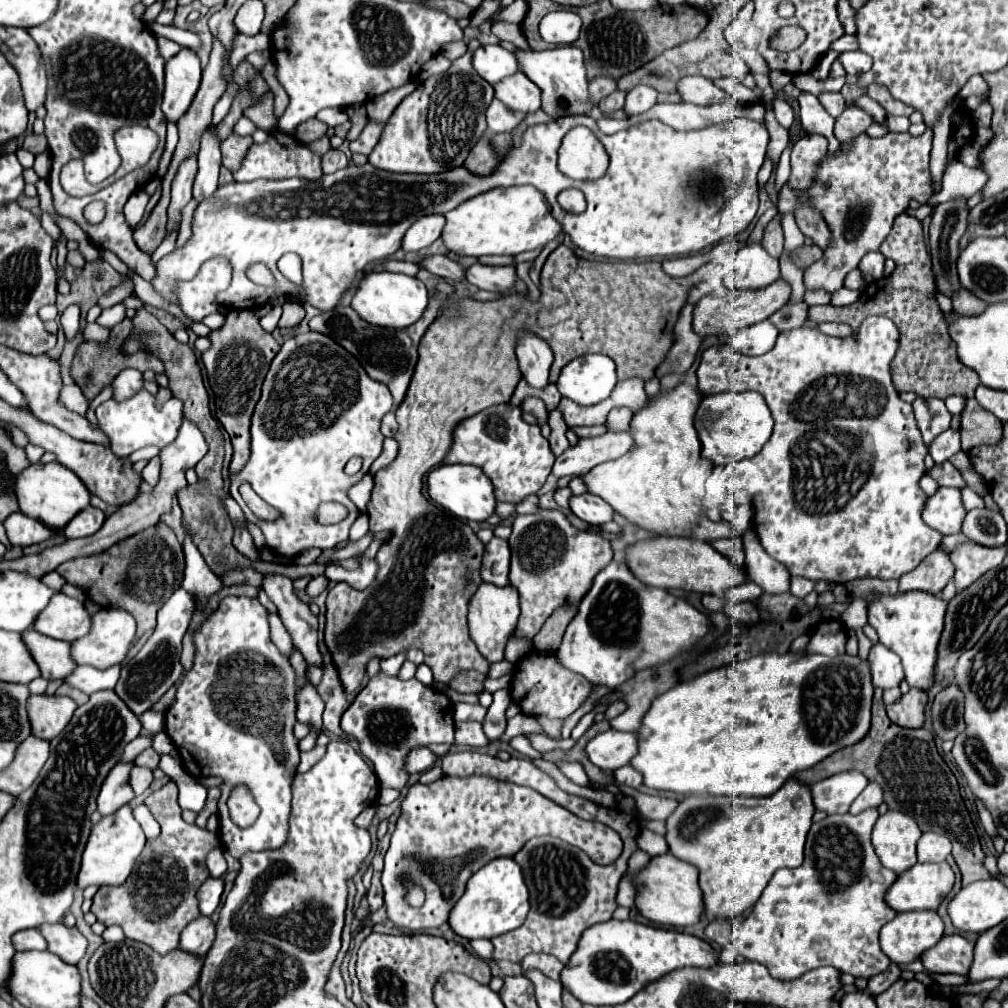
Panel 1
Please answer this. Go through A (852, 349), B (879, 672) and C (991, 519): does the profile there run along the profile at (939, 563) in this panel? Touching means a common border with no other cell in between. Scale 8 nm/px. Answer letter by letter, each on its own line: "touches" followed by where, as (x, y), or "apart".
A: touches (919, 562)
B: apart
C: apart

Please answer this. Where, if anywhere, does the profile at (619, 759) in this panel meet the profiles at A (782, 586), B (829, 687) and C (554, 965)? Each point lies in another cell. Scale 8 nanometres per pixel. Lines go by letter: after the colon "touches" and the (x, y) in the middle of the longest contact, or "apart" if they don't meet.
A: apart
B: touches (637, 747)
C: apart

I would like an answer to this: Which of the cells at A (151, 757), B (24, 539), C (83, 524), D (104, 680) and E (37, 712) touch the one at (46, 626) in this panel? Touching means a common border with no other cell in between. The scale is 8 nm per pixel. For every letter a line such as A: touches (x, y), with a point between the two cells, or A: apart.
A: apart
B: apart
C: apart
D: apart
E: apart

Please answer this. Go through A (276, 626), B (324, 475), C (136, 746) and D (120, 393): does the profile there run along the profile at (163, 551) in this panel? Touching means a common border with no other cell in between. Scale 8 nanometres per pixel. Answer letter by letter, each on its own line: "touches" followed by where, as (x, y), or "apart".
A: apart
B: apart
C: apart
D: apart

